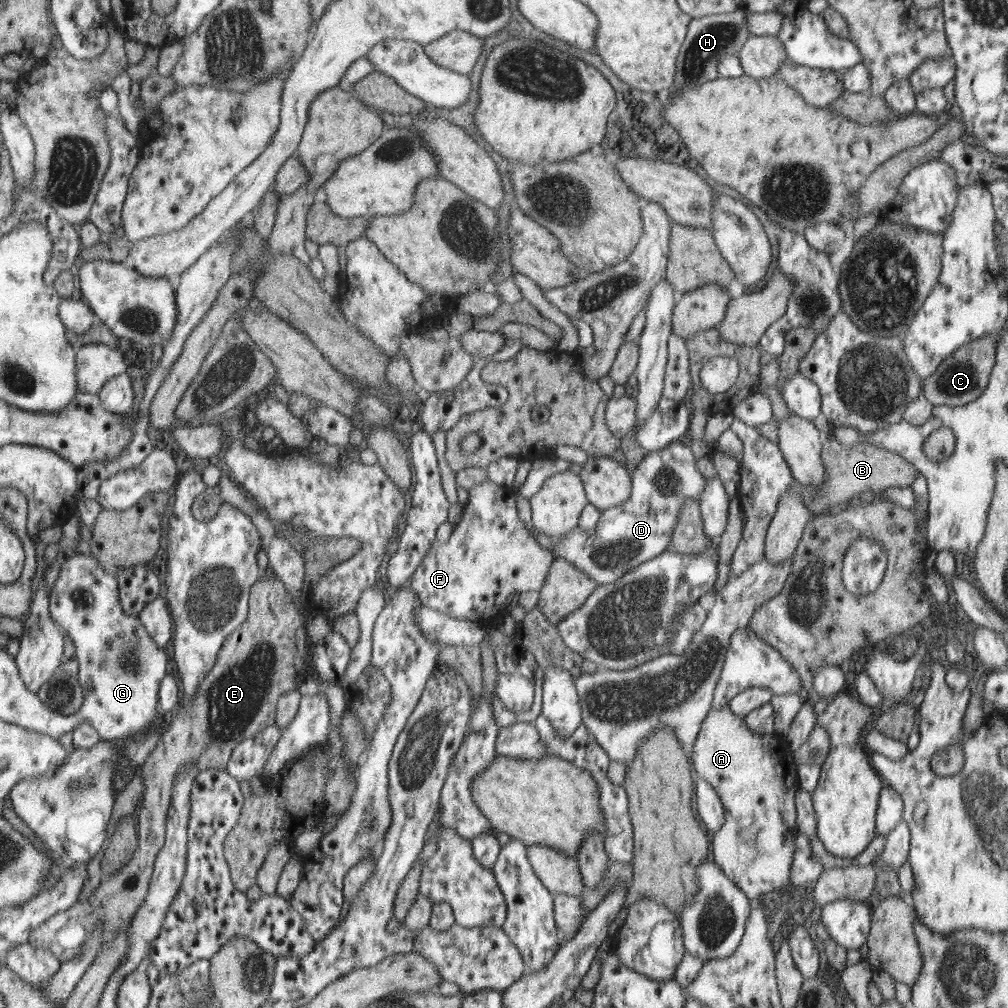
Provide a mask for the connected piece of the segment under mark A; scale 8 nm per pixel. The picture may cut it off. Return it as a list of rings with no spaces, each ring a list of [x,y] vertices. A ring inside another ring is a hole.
[[[711,708],[710,714],[700,728],[692,752],[692,765],[697,777],[706,780],[716,790],[726,812],[726,822],[712,838],[712,860],[738,887],[755,901],[768,892],[778,891],[789,884],[790,870],[796,852],[796,832],[794,832],[794,798],[798,792],[798,780],[794,772],[794,758],[788,746],[784,746],[774,733],[754,734],[742,717],[737,717],[729,708]]]

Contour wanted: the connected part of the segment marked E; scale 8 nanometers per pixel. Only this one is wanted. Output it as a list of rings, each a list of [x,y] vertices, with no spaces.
[[[278,575],[271,579],[266,576],[261,578],[251,588],[250,594],[250,614],[247,620],[228,636],[219,651],[218,662],[215,667],[203,678],[199,690],[193,698],[193,702],[184,705],[181,712],[175,718],[168,720],[166,730],[162,732],[162,741],[148,756],[146,763],[142,765],[142,785],[145,787],[142,801],[140,801],[139,820],[139,850],[136,851],[135,858],[120,871],[116,871],[112,876],[106,876],[101,881],[95,893],[83,903],[73,904],[66,911],[60,911],[51,916],[46,923],[42,923],[31,931],[28,942],[36,948],[47,949],[61,962],[74,959],[76,955],[82,955],[84,946],[87,944],[91,932],[96,927],[102,927],[107,934],[107,939],[115,938],[115,934],[130,923],[135,916],[135,912],[144,902],[147,892],[150,890],[151,876],[154,874],[155,861],[158,859],[159,852],[166,843],[167,816],[174,800],[176,776],[184,772],[183,767],[196,764],[199,771],[211,768],[226,768],[230,762],[232,752],[240,743],[250,740],[258,735],[260,731],[268,728],[276,721],[278,715],[279,698],[290,690],[297,690],[300,682],[300,672],[302,670],[302,660],[300,660],[300,646],[302,646],[302,656],[305,656],[305,642],[307,641],[307,631],[304,628],[304,618],[300,616],[299,604],[289,593],[284,582]]]

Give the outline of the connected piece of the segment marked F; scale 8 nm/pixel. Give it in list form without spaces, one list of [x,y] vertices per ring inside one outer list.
[[[488,480],[474,485],[468,491],[463,518],[453,527],[446,543],[435,540],[422,564],[412,575],[410,588],[419,596],[421,604],[438,610],[452,618],[464,619],[482,626],[501,623],[506,616],[506,599],[512,593],[538,592],[554,562],[553,553],[537,542],[521,522],[516,508],[517,492],[511,486],[497,485]]]

